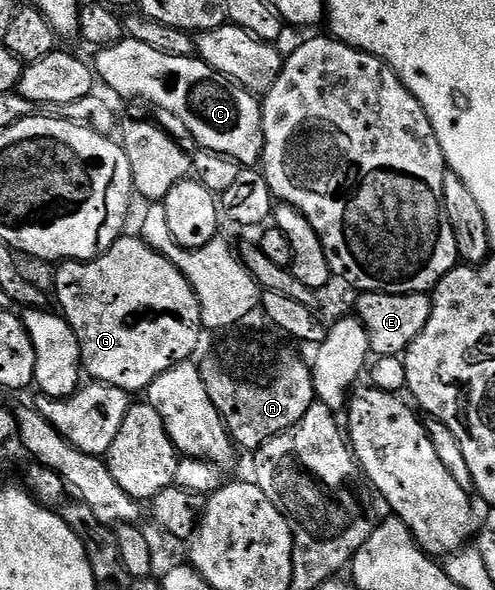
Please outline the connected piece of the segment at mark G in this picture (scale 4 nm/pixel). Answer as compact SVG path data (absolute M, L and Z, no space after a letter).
M123 235L102 256L92 261L64 261L57 269L58 274L54 277L57 308L80 343L82 367L87 378L137 395L149 389L164 371L195 356L198 340L204 336L198 296L184 274L167 257L151 249L141 236Z

